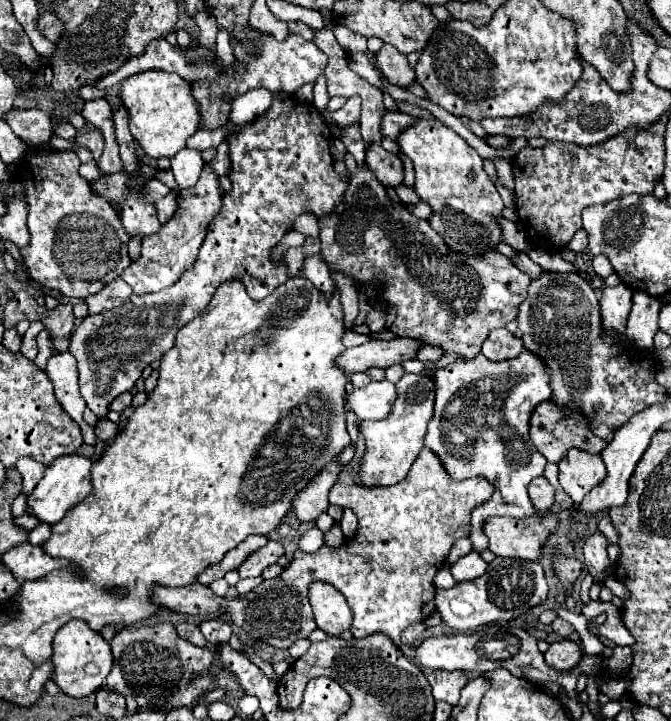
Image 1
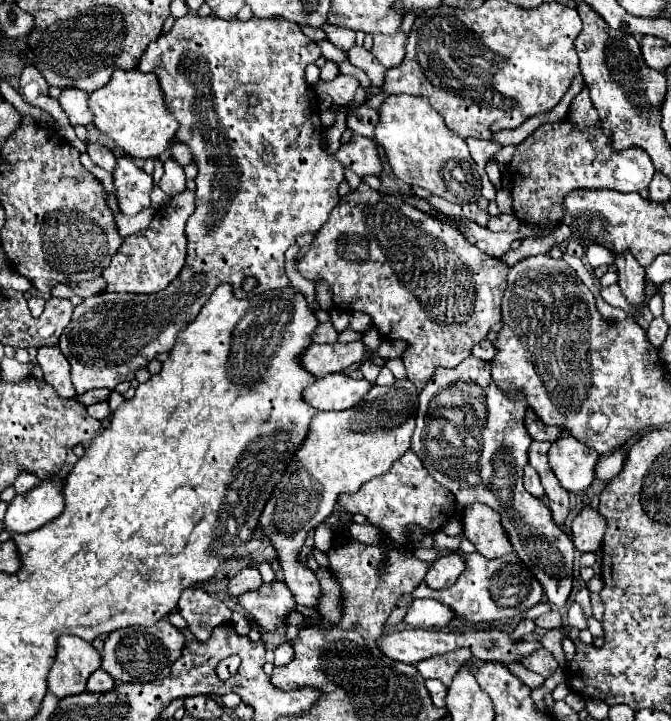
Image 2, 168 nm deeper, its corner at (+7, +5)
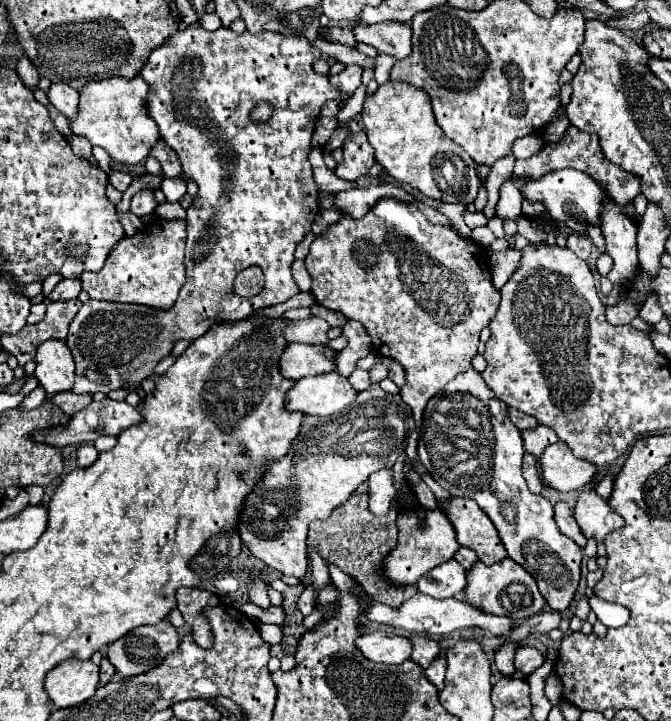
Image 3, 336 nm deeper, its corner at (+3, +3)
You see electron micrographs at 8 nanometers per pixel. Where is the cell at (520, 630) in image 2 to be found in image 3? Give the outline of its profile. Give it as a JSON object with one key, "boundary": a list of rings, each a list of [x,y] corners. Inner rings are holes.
{"boundary":[[[507,643],[507,645],[503,645],[503,647],[499,647],[495,651],[495,665],[497,665],[497,669],[499,669],[501,675],[511,675],[515,671],[515,667],[513,667],[515,649],[519,649],[519,645]]]}

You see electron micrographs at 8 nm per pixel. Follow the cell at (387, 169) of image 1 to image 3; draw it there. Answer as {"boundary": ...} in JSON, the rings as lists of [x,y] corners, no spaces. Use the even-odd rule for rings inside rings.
{"boundary":[[[353,133],[343,143],[343,161],[337,165],[335,175],[341,179],[355,181],[369,173],[375,163],[373,147],[369,145],[365,133]]]}

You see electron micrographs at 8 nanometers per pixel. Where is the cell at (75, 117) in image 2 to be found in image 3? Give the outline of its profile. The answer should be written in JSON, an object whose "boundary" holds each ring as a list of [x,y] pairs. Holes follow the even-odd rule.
{"boundary":[[[57,83],[57,85],[51,85],[47,97],[65,117],[77,117],[77,101],[79,101],[77,89],[65,83]]]}

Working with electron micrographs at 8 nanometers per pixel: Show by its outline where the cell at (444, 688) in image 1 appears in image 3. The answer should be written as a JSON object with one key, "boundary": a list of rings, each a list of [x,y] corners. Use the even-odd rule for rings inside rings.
{"boundary":[[[409,635],[409,639],[413,641],[413,653],[411,659],[421,667],[427,669],[441,653],[445,653],[437,641],[433,641],[431,637],[419,637],[419,635]]]}

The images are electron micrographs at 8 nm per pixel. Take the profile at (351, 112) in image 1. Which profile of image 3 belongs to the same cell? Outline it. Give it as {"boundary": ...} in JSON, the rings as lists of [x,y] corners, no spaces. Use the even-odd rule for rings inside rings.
{"boundary":[[[349,65],[339,75],[329,75],[329,83],[339,93],[345,93],[347,97],[351,97],[355,93],[355,89],[361,85],[361,73],[363,73],[363,69],[359,65]]]}

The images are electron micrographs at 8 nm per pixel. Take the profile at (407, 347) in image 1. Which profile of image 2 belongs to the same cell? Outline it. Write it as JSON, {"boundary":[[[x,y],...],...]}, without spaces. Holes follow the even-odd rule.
{"boundary":[[[361,341],[353,343],[335,343],[335,345],[309,345],[301,355],[299,363],[315,377],[339,373],[357,361],[371,359],[365,353],[365,345]]]}

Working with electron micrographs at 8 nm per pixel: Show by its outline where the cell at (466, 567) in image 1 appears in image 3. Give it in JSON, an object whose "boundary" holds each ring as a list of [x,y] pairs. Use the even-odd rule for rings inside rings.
{"boundary":[[[451,559],[423,575],[417,583],[417,591],[427,593],[435,599],[447,599],[461,593],[465,585],[465,569],[461,569],[461,565],[457,565],[457,561]]]}

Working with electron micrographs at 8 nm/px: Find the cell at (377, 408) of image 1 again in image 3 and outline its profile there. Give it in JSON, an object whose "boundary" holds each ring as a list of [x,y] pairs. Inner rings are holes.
{"boundary":[[[331,371],[299,379],[287,393],[285,407],[305,415],[333,415],[353,403],[355,397],[357,391],[349,385],[349,379]]]}

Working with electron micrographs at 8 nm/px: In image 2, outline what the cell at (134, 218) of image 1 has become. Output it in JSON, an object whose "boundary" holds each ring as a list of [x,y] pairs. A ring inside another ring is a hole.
{"boundary":[[[119,157],[113,171],[115,189],[119,197],[119,207],[125,215],[137,215],[151,205],[149,195],[153,189],[153,179],[143,169],[139,169],[133,159]]]}

